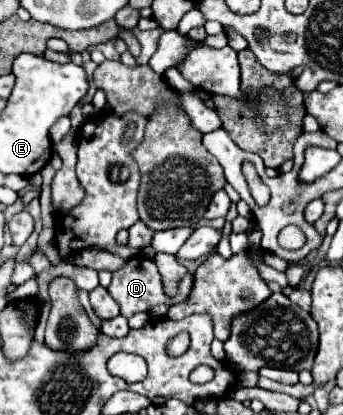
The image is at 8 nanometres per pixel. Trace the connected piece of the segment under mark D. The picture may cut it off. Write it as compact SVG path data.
M138 255L138 257L128 259L128 261L122 265L122 269L114 271L114 277L112 277L112 283L110 283L110 287L108 287L108 293L110 293L110 295L114 297L114 301L120 305L120 313L122 313L124 317L130 317L130 315L134 315L134 313L138 313L138 311L150 311L150 307L160 305L160 303L164 303L164 305L182 303L182 301L186 301L190 289L192 289L192 275L188 273L188 275L180 281L178 293L176 293L174 297L166 297L164 287L162 287L162 277L160 277L160 273L158 273L154 261L148 259L148 257Z

